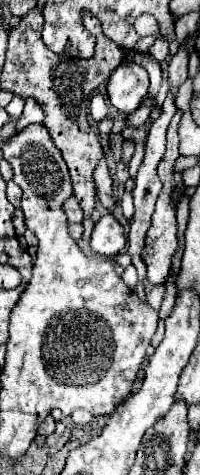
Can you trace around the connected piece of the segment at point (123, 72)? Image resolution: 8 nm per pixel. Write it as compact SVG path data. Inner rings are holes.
M118 65L108 81L108 99L124 115L134 113L148 93L148 73L144 67Z

